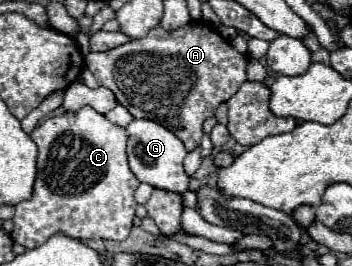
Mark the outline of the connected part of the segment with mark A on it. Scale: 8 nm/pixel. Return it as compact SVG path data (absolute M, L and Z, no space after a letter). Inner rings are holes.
M199 22L169 32L155 26L141 40L87 56L91 56L91 64L97 64L99 84L109 88L121 106L135 118L161 122L189 152L201 142L203 120L213 116L217 106L227 102L247 80L247 56L239 54L217 30Z

